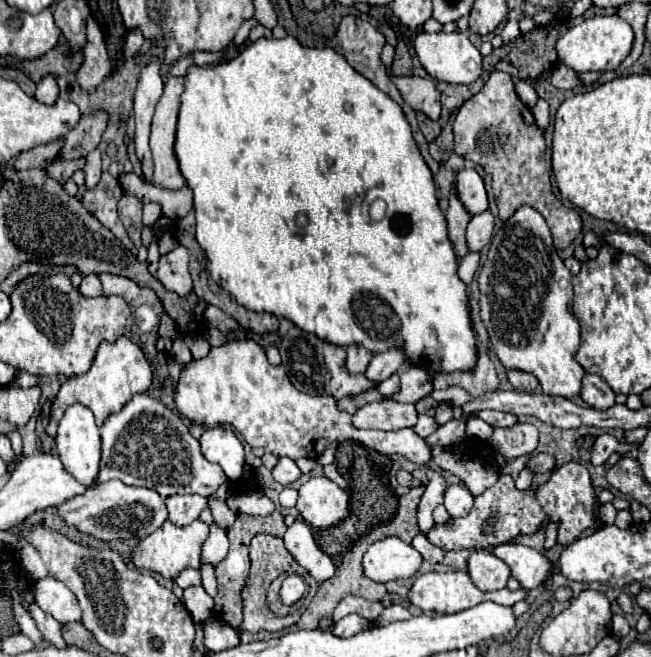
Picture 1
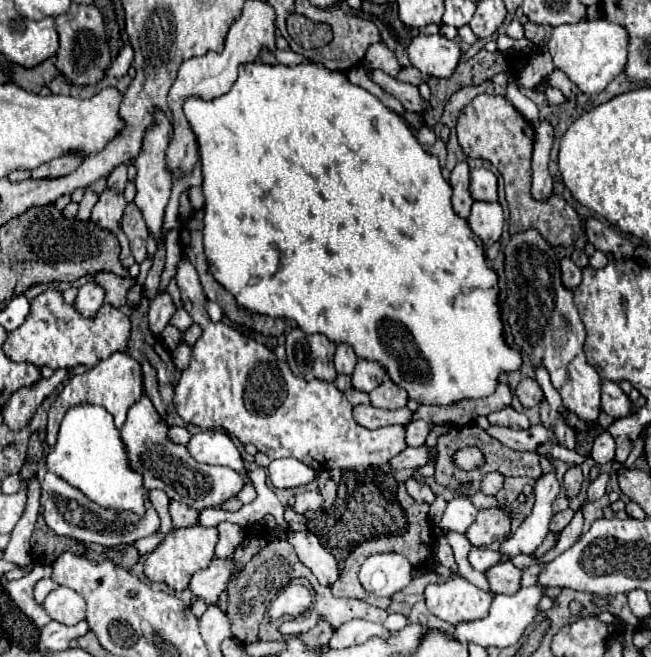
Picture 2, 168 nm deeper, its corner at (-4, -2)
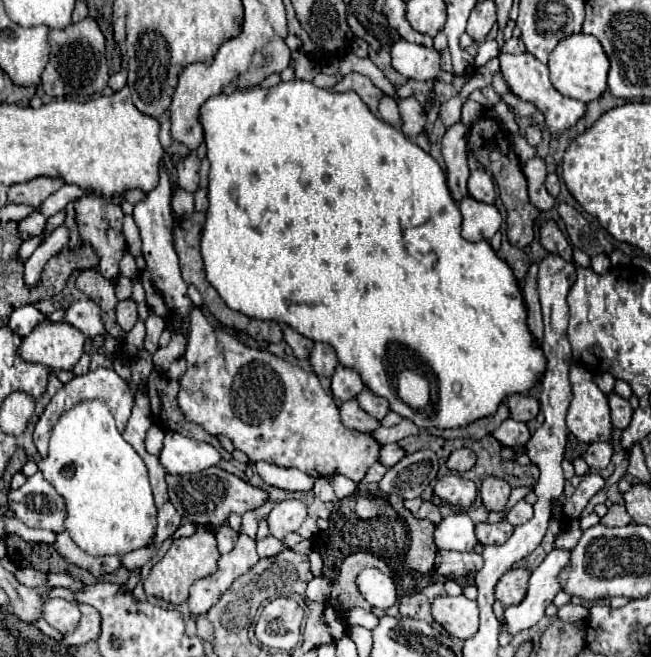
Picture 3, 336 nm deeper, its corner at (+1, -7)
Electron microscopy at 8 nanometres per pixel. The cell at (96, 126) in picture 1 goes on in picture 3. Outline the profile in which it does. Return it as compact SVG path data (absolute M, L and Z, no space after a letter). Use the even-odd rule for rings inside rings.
M37 177L25 183L17 183L9 187L9 203L25 203L25 205L41 205L51 193L55 193L63 185L61 179L51 177Z

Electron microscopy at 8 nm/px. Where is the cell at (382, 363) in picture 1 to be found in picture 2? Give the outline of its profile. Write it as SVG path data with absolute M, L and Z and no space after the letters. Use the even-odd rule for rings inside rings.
M358 360L356 370L352 374L352 386L354 390L372 392L374 388L378 388L378 384L384 382L384 378L386 378L386 368L382 368L378 362Z

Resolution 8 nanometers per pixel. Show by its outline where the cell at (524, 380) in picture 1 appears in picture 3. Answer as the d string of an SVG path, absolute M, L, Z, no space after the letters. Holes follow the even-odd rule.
M515 393L507 399L507 405L509 405L509 411L511 411L511 417L515 421L521 421L521 423L529 423L537 417L539 413L539 403L535 397L531 395L521 395L521 393Z

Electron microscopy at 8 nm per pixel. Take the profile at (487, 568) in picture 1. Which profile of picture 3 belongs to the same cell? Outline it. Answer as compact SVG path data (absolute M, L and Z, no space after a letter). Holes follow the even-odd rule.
M509 569L495 587L495 597L501 601L503 607L519 605L525 599L525 589L529 581L529 569Z

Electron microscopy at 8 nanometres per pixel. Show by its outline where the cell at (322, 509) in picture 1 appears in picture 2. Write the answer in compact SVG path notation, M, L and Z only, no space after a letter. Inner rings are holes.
M308 490L308 492L302 492L302 494L296 496L294 512L298 512L298 514L304 514L308 510L316 512L316 510L322 508L322 504L324 504L324 496L318 490L312 490L312 492Z

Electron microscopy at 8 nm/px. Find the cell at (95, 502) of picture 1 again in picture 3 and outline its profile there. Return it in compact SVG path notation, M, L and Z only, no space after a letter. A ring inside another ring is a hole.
M41 471L29 477L23 487L9 489L9 507L27 527L49 531L65 529L63 519L67 513L63 497L45 481Z

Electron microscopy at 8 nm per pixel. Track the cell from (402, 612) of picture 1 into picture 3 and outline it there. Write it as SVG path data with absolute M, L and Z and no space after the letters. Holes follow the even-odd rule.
M349 609L349 613L345 613L345 621L349 625L361 625L365 629L373 629L379 619L365 609Z

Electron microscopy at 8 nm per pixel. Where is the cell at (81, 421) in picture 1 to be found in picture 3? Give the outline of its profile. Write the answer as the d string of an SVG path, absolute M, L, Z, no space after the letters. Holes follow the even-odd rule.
M81 401L63 413L51 431L49 457L37 467L65 499L65 529L77 547L89 555L125 555L149 545L155 537L157 509L147 467L121 437L109 407L101 401Z

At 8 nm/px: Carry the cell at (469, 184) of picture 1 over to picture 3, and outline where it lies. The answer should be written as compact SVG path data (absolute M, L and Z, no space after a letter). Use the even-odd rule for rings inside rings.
M475 169L471 173L471 177L469 177L469 195L477 201L483 201L483 203L493 203L495 201L493 179L483 169Z

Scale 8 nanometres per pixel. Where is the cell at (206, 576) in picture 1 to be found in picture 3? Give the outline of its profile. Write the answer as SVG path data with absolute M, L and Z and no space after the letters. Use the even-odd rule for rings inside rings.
M223 525L217 529L217 547L219 547L219 553L229 553L237 541L237 533L229 527L229 525Z

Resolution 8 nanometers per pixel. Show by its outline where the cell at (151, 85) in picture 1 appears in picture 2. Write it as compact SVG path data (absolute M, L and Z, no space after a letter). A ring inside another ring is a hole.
M154 108L154 128L150 128L150 132L146 132L146 140L142 140L142 152L138 152L134 166L138 170L136 174L136 188L138 194L134 198L134 204L142 210L144 220L148 224L148 230L154 234L154 238L160 238L160 228L162 228L162 216L164 216L164 208L168 204L170 198L170 188L172 188L172 176L166 170L166 162L164 162L164 150L168 146L168 138L170 138L172 126L168 122L168 118L164 116L164 112L160 108Z

